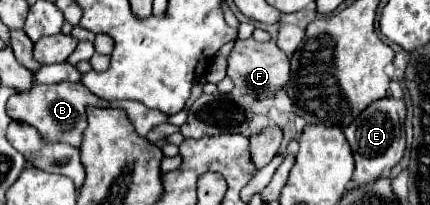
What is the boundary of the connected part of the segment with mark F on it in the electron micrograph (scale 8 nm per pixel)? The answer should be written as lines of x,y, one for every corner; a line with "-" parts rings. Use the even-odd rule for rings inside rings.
252,37
246,41
240,41
234,45
230,57
228,57
228,77
234,81
236,89
252,99
268,99
274,97
274,93
288,85
290,79
290,61
288,57
278,49
274,41
258,43

